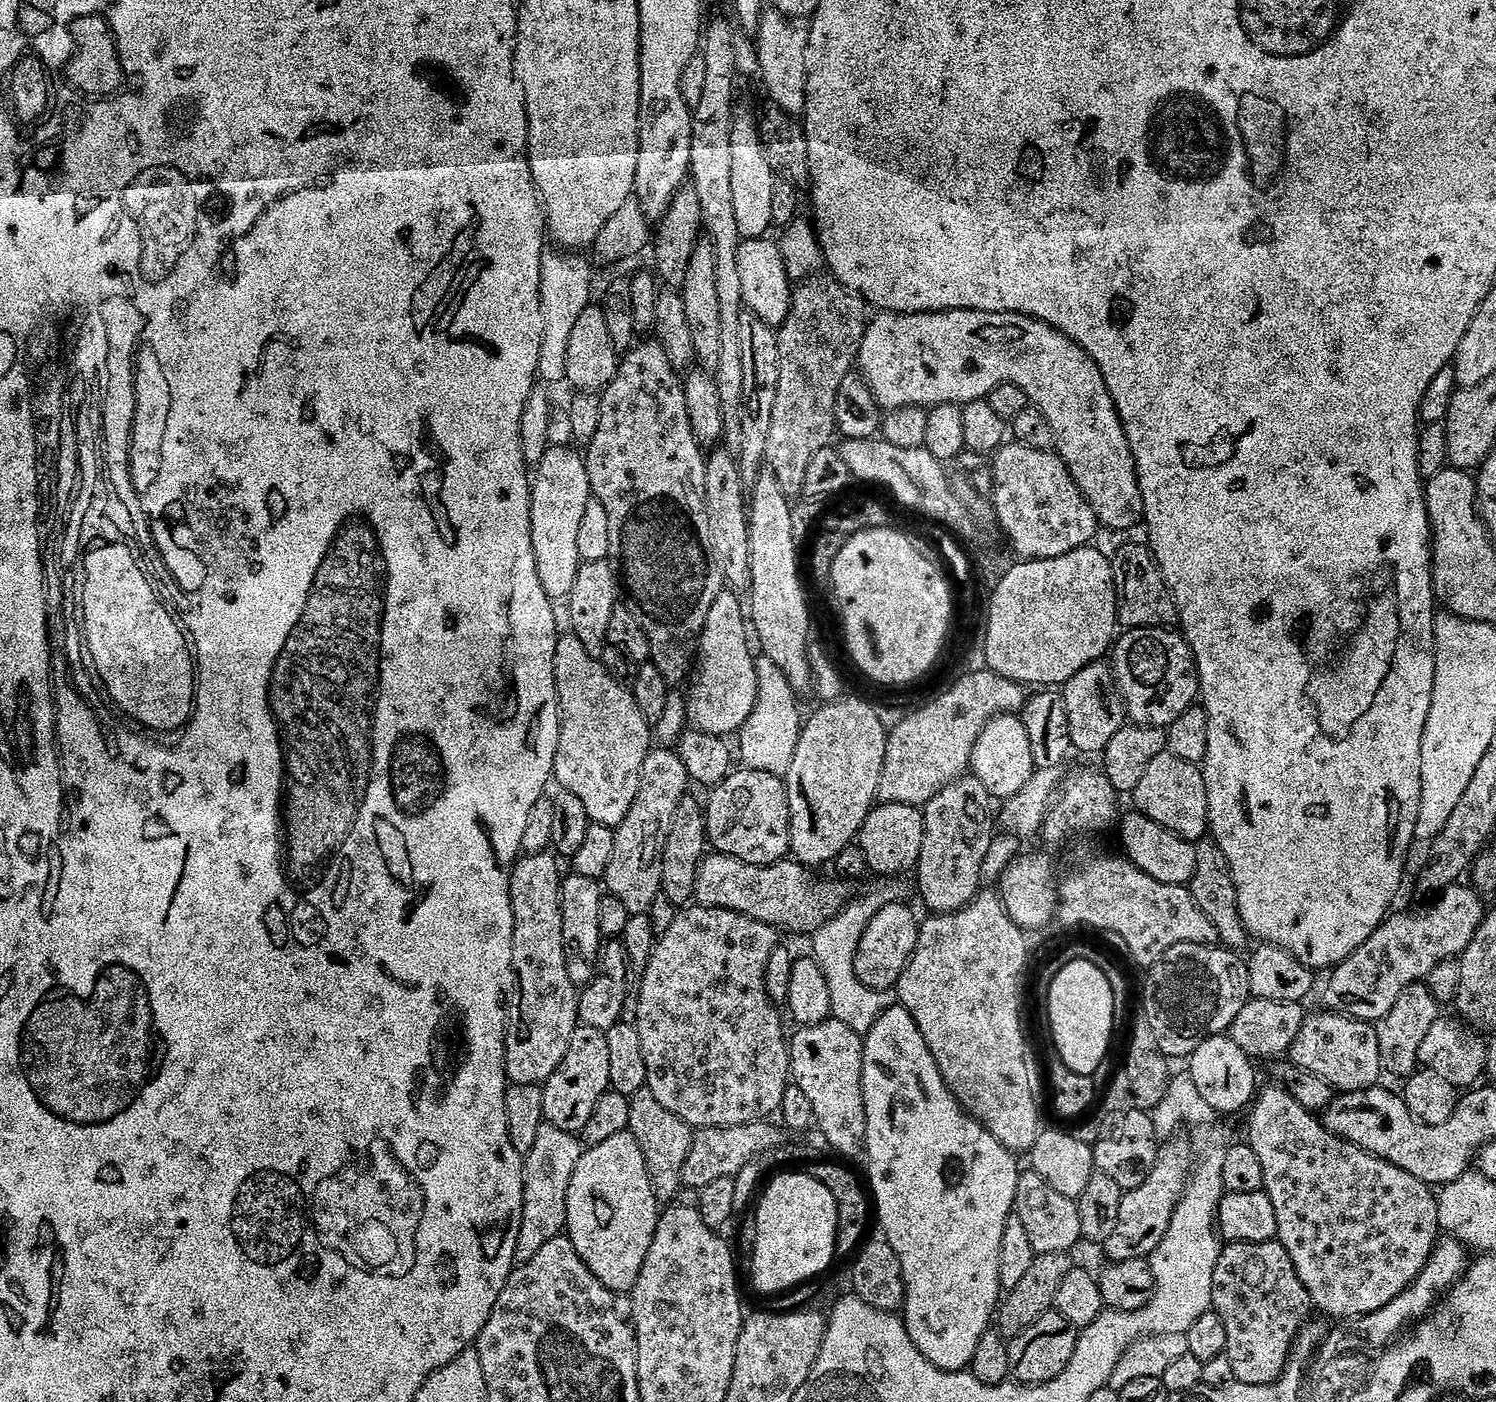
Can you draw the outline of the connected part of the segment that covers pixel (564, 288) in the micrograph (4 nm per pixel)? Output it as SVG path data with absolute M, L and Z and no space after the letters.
M545 251L542 258L542 266L540 267L540 305L542 306L542 314L544 315L544 341L542 342L542 350L540 351L540 370L539 379L545 385L564 384L568 374L568 351L570 350L570 334L574 330L574 325L578 322L578 317L582 314L582 310L590 307L588 300L592 296L592 272L589 261L584 261L580 254L561 254L559 251Z

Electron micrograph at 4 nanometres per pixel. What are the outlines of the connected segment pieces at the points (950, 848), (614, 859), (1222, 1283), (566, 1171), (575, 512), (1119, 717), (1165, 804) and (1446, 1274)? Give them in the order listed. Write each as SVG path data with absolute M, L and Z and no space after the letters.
M965 774L950 782L945 788L925 804L924 838L920 863L916 866L915 875L920 876L920 896L932 914L957 912L972 903L981 895L980 871L984 868L984 859L988 856L988 843L992 840L992 824L994 828L994 797L982 786L982 782L971 774Z
M653 747L648 753L646 762L642 766L640 775L640 789L634 798L634 806L630 806L630 814L615 828L614 854L610 858L610 866L603 876L603 883L608 883L607 891L626 906L626 910L633 916L643 916L649 911L648 907L656 900L656 895L661 895L662 874L660 873L660 863L664 860L664 847L670 834L670 826L674 822L674 810L684 801L686 793L689 791L690 777L686 766L682 762L679 751L668 748Z
M1232 1242L1221 1251L1218 1266L1214 1270L1212 1283L1212 1308L1222 1318L1226 1326L1227 1359L1232 1360L1232 1372L1237 1381L1242 1384L1266 1386L1280 1379L1285 1366L1288 1365L1292 1349L1296 1343L1296 1335L1305 1320L1309 1319L1308 1308L1313 1307L1312 1299L1304 1283L1292 1265L1288 1252L1278 1242L1266 1244L1245 1244Z
M543 1123L538 1130L538 1138L534 1138L534 1146L523 1157L524 1161L524 1209L522 1210L522 1222L520 1223L520 1237L516 1243L516 1259L523 1262L534 1258L546 1242L550 1242L556 1236L565 1231L568 1223L566 1214L566 1194L570 1190L570 1178L574 1178L574 1170L578 1166L582 1155L582 1140L577 1133L558 1130L558 1126Z
M575 447L545 448L534 468L532 489L532 541L534 558L538 566L538 582L554 602L567 601L571 596L578 570L582 563L578 554L578 530L586 515L586 506L594 498L588 465L585 457L575 452Z
M1097 662L1078 670L1078 674L1074 674L1074 678L1070 678L1062 688L1066 718L1070 722L1070 738L1077 753L1103 753L1114 734L1118 734L1126 724L1124 701L1118 691L1113 669L1106 665L1107 663Z
M1165 751L1146 766L1134 791L1135 811L1150 818L1166 831L1189 842L1200 842L1209 835L1208 791L1203 771L1197 765L1178 758L1173 752Z
M1441 1239L1432 1251L1432 1257L1421 1270L1420 1277L1406 1291L1398 1294L1398 1298L1394 1298L1394 1302L1382 1306L1382 1310L1378 1310L1374 1314L1363 1317L1362 1324L1374 1343L1384 1344L1383 1346L1391 1345L1405 1331L1403 1328L1407 1324L1415 1325L1417 1322L1423 1321L1437 1307L1436 1299L1444 1291L1443 1296L1449 1290L1455 1289L1456 1285L1464 1279L1470 1268L1470 1259L1468 1260L1467 1252L1469 1249L1463 1243L1461 1244L1456 1240Z

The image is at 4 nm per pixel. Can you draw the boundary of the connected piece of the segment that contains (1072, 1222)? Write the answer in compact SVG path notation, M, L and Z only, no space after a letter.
M1025 1171L1018 1182L1016 1191L1015 1219L1026 1232L1033 1253L1071 1253L1071 1248L1082 1240L1082 1218L1078 1218L1078 1203L1073 1197L1058 1194L1037 1172Z

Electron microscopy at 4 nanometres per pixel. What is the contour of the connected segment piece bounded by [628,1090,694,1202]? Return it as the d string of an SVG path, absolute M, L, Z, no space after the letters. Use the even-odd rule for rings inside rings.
M647 1090L635 1092L630 1097L630 1122L628 1131L638 1142L642 1150L644 1160L648 1163L648 1175L652 1177L652 1186L656 1190L657 1201L672 1202L676 1191L682 1188L682 1177L684 1174L684 1163L690 1154L694 1129L682 1118L670 1114L658 1098Z

